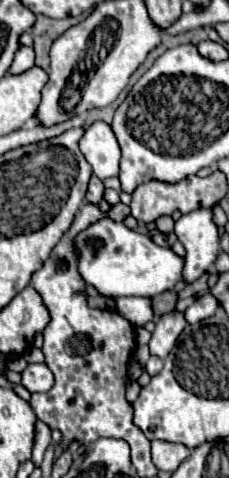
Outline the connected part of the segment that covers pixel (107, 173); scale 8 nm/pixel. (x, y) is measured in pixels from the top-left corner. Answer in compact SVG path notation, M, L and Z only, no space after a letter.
M93 123L85 129L83 139L79 141L81 153L91 163L93 173L103 181L119 173L121 149L107 123Z

